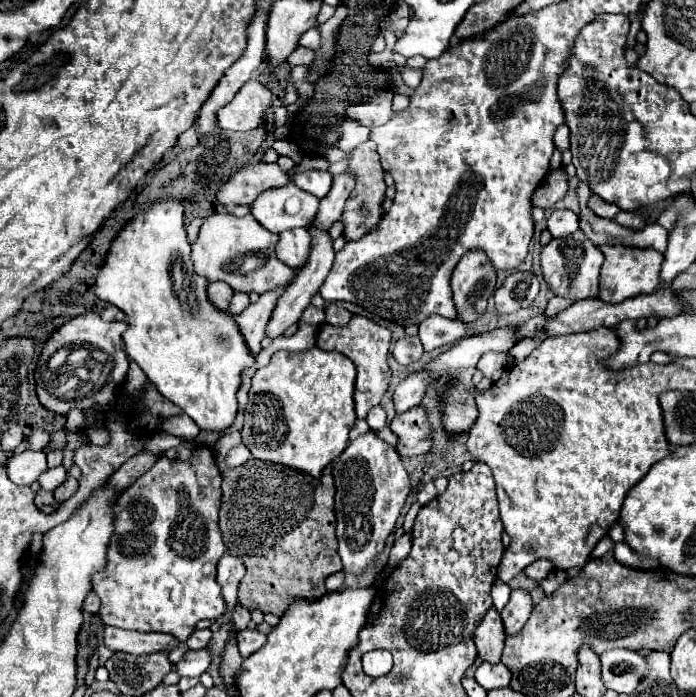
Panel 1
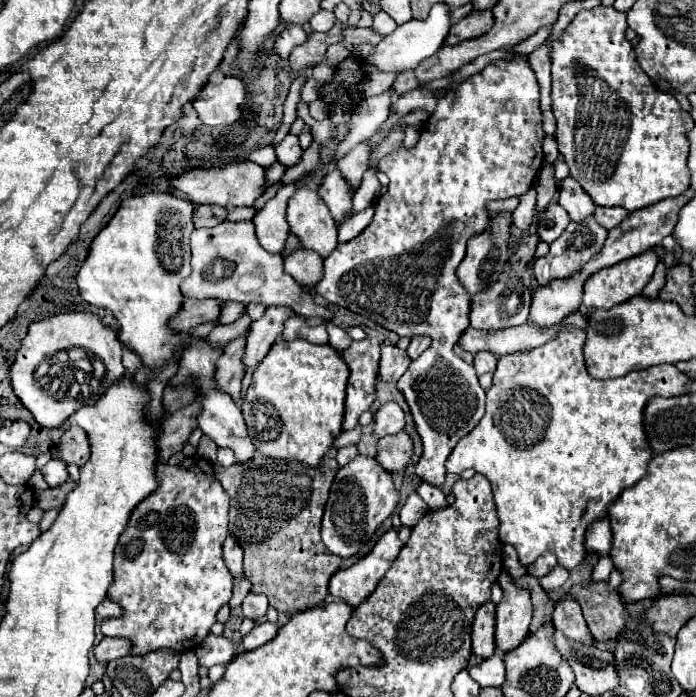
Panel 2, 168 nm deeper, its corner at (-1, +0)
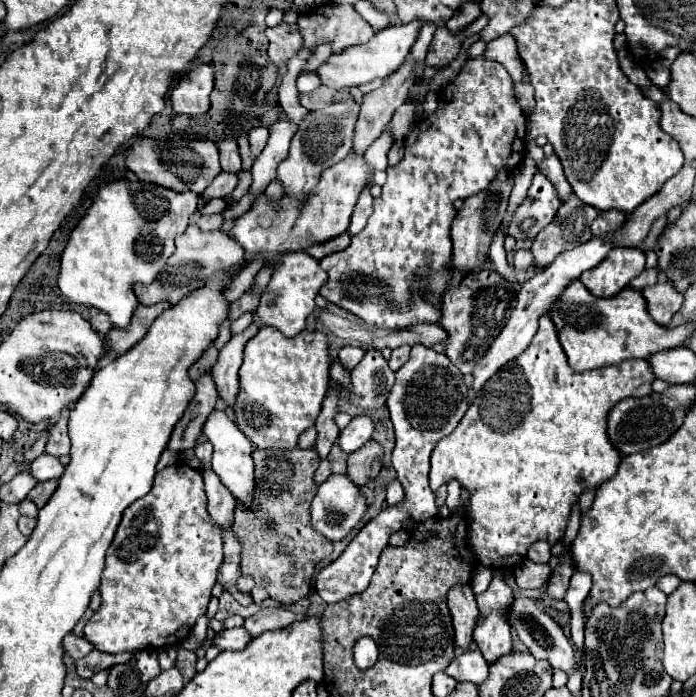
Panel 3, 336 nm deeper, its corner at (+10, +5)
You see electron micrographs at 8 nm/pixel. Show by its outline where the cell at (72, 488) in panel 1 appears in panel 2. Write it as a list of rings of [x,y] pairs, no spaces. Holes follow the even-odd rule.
[[[66,480],[64,484],[56,486],[56,488],[48,488],[44,492],[34,492],[34,502],[42,508],[42,510],[50,510],[50,508],[60,508],[68,496],[68,492],[72,492],[76,488],[74,480]]]

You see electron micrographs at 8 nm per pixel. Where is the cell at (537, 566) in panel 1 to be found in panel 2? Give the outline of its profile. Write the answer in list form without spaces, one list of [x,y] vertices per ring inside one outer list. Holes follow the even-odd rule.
[[[546,552],[546,554],[540,556],[532,566],[528,566],[528,574],[534,576],[534,578],[540,578],[540,576],[548,574],[554,566],[556,566],[556,556],[552,556],[550,552]]]

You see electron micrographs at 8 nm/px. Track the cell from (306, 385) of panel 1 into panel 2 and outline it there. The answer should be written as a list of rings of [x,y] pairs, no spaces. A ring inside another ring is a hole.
[[[276,340],[266,358],[256,366],[242,402],[248,434],[258,452],[270,458],[318,466],[334,438],[342,432],[348,374],[348,366],[330,344]]]

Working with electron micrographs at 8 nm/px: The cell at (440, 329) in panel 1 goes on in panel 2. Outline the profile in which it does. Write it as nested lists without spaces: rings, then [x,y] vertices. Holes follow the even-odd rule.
[[[416,336],[416,338],[412,338],[412,342],[410,342],[410,346],[408,346],[408,358],[410,360],[416,360],[426,348],[430,346],[430,338],[426,338],[426,336]]]

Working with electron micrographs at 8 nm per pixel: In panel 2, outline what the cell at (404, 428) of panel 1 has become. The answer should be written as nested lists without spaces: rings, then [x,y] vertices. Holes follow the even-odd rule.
[[[402,430],[394,436],[384,436],[376,444],[376,462],[386,468],[386,472],[400,472],[412,456],[412,438]]]

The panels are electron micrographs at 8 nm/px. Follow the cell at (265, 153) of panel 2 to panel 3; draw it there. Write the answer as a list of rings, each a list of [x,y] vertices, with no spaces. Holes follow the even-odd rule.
[[[225,139],[219,143],[219,151],[221,151],[221,167],[225,171],[241,171],[241,153],[239,153],[239,145],[235,139]]]

